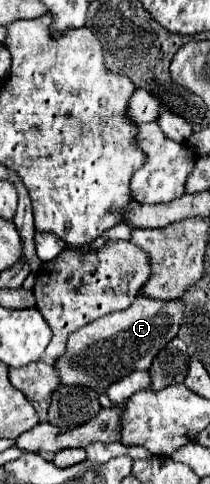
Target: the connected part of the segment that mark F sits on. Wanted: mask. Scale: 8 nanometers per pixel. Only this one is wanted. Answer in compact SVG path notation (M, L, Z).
M138 296L130 308L98 318L96 322L80 328L68 338L66 356L58 358L54 366L60 372L62 384L80 384L104 392L110 384L124 378L134 370L148 370L154 356L164 348L180 330L184 316L182 300L150 300Z

